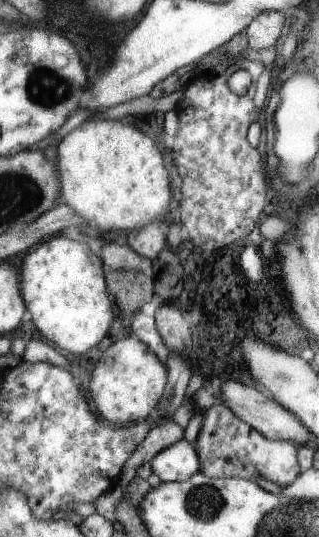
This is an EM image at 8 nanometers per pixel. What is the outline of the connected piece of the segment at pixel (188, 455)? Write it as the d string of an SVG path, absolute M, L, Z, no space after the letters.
M186 438L166 446L151 460L152 472L162 482L188 480L192 474L198 472L200 463L193 443Z

